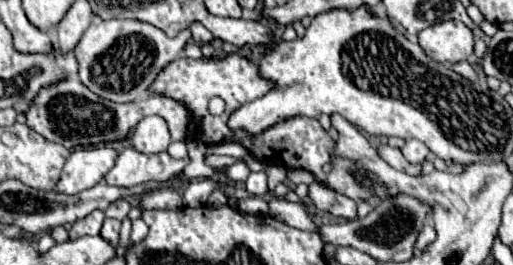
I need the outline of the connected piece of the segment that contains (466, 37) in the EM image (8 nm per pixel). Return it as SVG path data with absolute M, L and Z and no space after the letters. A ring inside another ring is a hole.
M442 21L418 33L420 47L440 63L458 63L472 57L474 35L462 21Z

